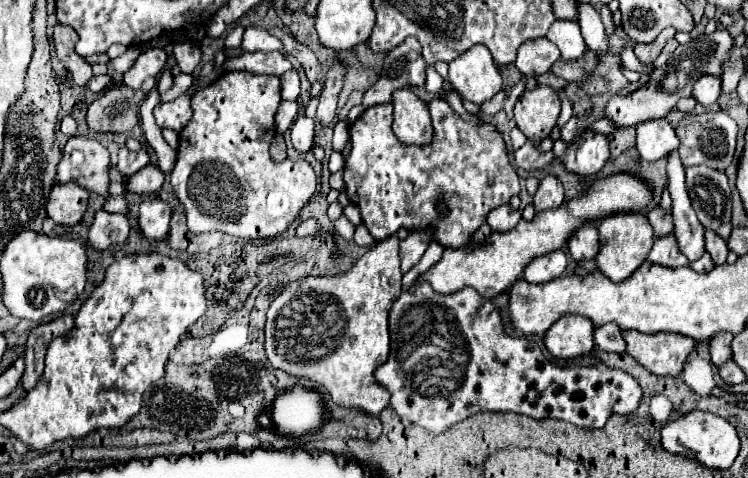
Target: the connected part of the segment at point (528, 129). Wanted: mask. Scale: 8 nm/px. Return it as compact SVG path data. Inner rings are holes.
M536 86L524 92L514 106L514 120L518 128L532 140L542 142L550 136L560 114L558 92L550 86Z

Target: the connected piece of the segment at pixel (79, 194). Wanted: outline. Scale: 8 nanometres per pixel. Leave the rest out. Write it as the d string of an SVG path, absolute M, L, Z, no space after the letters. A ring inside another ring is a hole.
M54 184L46 212L60 226L74 226L82 220L88 204L88 192L80 184Z

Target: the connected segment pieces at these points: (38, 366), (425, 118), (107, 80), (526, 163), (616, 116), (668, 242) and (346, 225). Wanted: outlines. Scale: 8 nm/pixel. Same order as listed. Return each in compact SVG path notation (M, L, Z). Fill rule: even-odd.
M62 314L60 318L30 330L30 336L26 342L26 354L24 354L26 370L22 376L22 384L26 390L32 390L44 372L44 356L46 356L48 344L58 336L66 336L72 330L72 326L74 326L74 316Z
M402 88L394 92L392 104L394 104L392 130L398 136L398 140L406 146L430 144L434 128L432 128L428 104L420 100L410 88Z
M92 76L92 80L90 80L90 84L86 86L88 90L92 90L92 92L102 92L106 86L110 86L112 84L112 78L110 76Z
M528 140L522 148L518 148L518 150L514 152L514 162L516 162L516 166L520 166L520 168L524 168L524 170L544 168L546 164L552 162L552 158L554 158L552 152L540 152L530 140Z
M716 30L712 34L700 34L698 38L692 38L688 44L682 44L676 48L672 60L666 66L654 68L650 72L648 84L644 84L642 88L630 94L612 96L604 108L604 116L612 120L614 128L636 126L646 120L664 118L680 98L686 98L692 94L694 80L700 74L714 74L714 76L722 74L722 60L728 56L730 46L732 46L732 36L726 30Z
M672 232L668 236L660 236L660 238L654 240L654 246L652 246L650 254L648 254L648 260L654 262L654 264L670 266L670 268L688 266L688 258L680 252L678 242L676 242Z
M344 214L338 220L334 220L334 226L336 226L336 232L338 232L340 238L344 238L346 242L352 240L352 236L354 236L354 224Z

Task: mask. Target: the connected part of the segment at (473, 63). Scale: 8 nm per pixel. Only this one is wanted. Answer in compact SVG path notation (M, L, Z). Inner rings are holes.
M484 44L468 48L450 62L450 84L454 90L474 104L490 100L502 88L502 76Z

